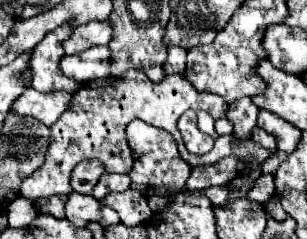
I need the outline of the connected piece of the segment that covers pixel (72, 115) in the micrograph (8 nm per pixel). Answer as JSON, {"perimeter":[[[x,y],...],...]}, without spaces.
{"perimeter":[[[171,47],[169,49],[169,67],[165,73],[177,73],[171,77],[165,77],[159,83],[149,81],[143,73],[137,71],[129,71],[123,79],[103,79],[103,81],[95,81],[95,83],[83,83],[79,87],[79,91],[73,93],[73,103],[71,109],[65,111],[59,121],[56,121],[51,127],[51,147],[47,153],[45,163],[39,167],[39,171],[35,171],[35,175],[29,175],[25,181],[21,183],[21,195],[27,197],[29,201],[33,201],[35,197],[51,197],[51,195],[69,195],[71,193],[71,185],[69,185],[69,175],[71,169],[87,159],[97,159],[103,163],[105,171],[109,173],[127,173],[131,167],[131,151],[127,147],[127,139],[125,139],[125,127],[131,119],[143,119],[155,127],[161,127],[165,131],[169,131],[177,145],[179,145],[179,153],[183,155],[183,159],[197,167],[197,165],[209,165],[209,163],[217,163],[223,157],[235,155],[241,161],[251,159],[251,163],[261,165],[263,159],[267,159],[271,153],[263,151],[263,147],[255,147],[255,143],[251,139],[247,139],[245,143],[237,143],[231,147],[231,135],[227,137],[219,136],[216,139],[215,147],[205,153],[205,155],[193,155],[185,149],[185,143],[181,141],[181,133],[177,129],[177,121],[181,117],[183,111],[187,111],[189,107],[193,109],[203,109],[207,111],[211,117],[223,117],[227,103],[223,103],[223,99],[219,99],[219,95],[211,95],[211,93],[197,93],[195,87],[191,87],[191,83],[187,83],[185,77],[181,77],[185,73],[185,55],[187,51],[181,47]]]}

